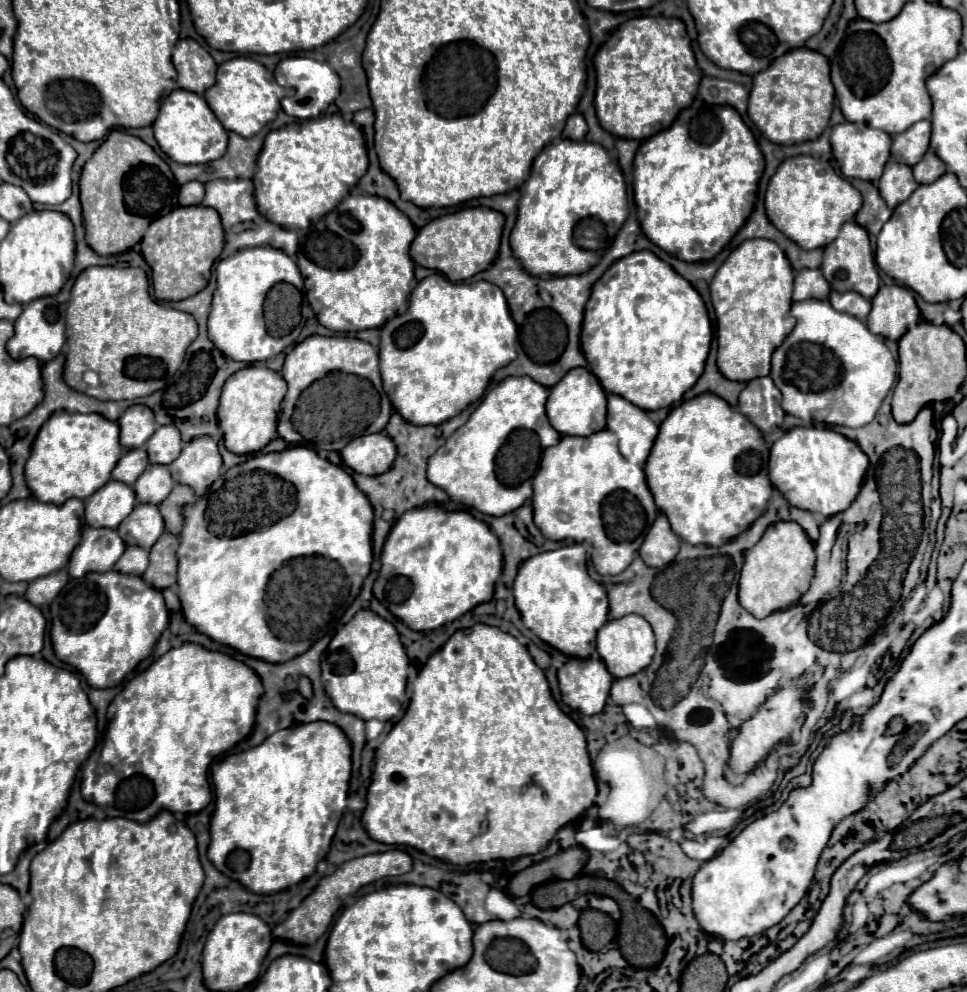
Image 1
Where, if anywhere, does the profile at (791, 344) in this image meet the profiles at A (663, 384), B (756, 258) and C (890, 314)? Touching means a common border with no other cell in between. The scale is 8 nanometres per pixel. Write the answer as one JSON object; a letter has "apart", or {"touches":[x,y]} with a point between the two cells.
{"A":"apart","B":{"touches":[785,338]},"C":{"touches":[872,331]}}

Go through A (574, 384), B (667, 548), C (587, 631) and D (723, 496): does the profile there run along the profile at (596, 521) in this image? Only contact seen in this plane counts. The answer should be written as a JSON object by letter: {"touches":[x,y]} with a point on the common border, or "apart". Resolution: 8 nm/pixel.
{"A":{"touches":[584,435]},"B":{"touches":[644,539]},"C":{"touches":[587,552]},"D":{"touches":[648,486]}}

